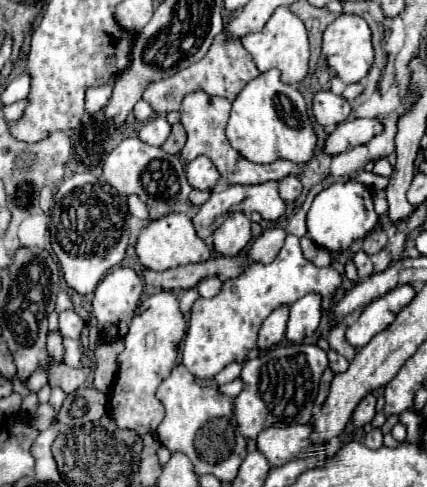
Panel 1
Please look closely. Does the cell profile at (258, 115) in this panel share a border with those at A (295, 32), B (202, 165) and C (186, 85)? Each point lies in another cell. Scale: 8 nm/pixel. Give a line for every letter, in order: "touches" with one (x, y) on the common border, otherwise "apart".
A: touches (280, 75)
B: apart
C: touches (245, 86)

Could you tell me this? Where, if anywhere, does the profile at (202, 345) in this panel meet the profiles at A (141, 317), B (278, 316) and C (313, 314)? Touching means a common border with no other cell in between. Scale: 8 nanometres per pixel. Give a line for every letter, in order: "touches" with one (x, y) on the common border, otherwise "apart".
A: touches (182, 339)
B: touches (267, 317)
C: touches (307, 294)

